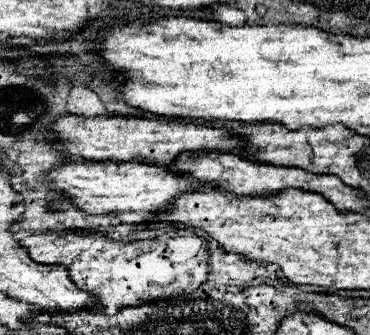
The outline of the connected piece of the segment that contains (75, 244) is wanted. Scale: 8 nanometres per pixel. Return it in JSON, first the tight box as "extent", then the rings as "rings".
{"extent":[20,232,208,316],"rings":[[[46,232],[46,234],[30,234],[20,238],[20,246],[28,250],[30,258],[38,264],[60,264],[68,268],[70,280],[84,292],[88,292],[94,302],[88,306],[90,310],[104,312],[108,316],[114,316],[120,308],[126,306],[138,306],[146,304],[146,300],[158,300],[162,296],[176,296],[194,292],[200,284],[206,282],[208,276],[208,244],[202,238],[202,244],[196,248],[196,242],[200,242],[198,236],[184,236],[188,232],[172,232],[172,236],[160,236],[154,240],[140,240],[140,242],[116,242],[106,236],[82,236],[78,232]]]}

